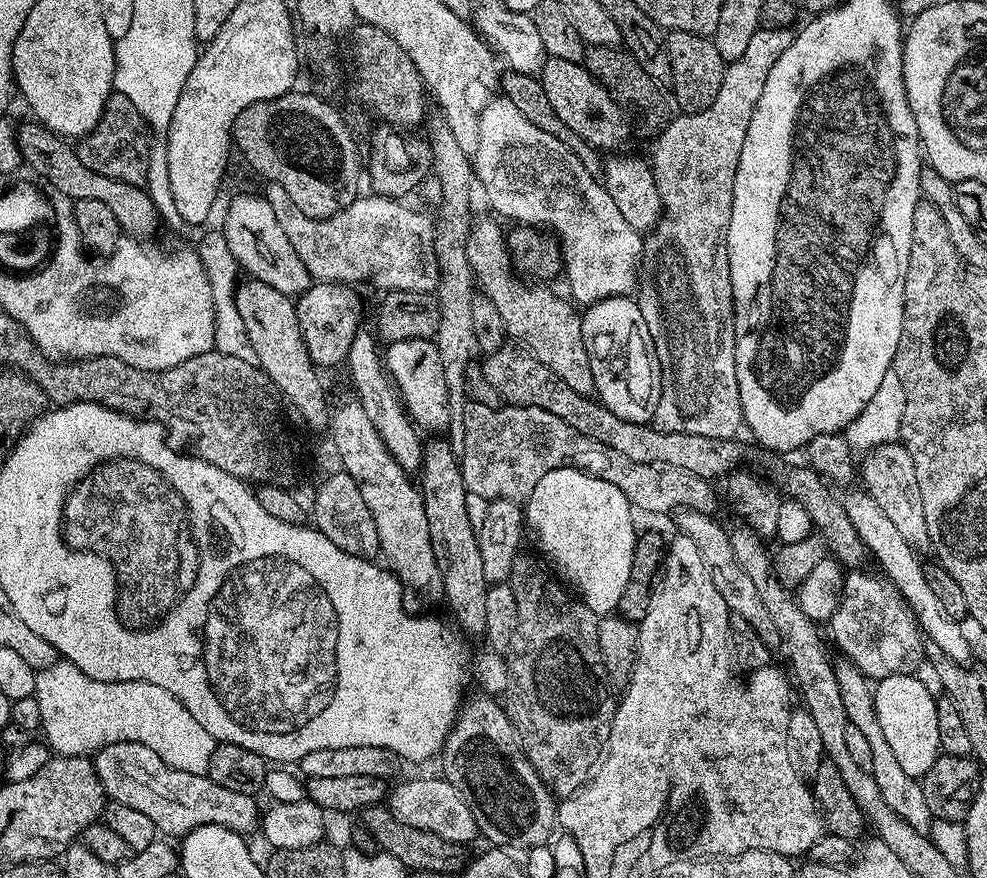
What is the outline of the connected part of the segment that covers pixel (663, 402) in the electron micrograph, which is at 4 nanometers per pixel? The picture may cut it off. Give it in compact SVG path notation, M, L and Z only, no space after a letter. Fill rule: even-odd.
M759 28L750 38L742 58L731 61L724 69L722 87L718 90L718 98L706 106L701 112L684 112L680 117L669 119L667 126L659 136L655 137L656 149L650 155L652 177L658 186L662 215L655 228L643 237L644 254L638 269L638 303L642 310L642 318L646 322L646 330L650 330L650 338L654 342L656 357L660 363L660 397L658 410L654 410L651 423L664 432L682 432L685 430L706 430L707 435L718 440L736 440L741 428L745 427L740 395L738 394L738 374L736 373L736 311L732 308L732 283L730 282L730 262L728 261L728 231L730 230L730 214L734 206L734 178L738 170L738 158L742 158L742 142L746 142L746 130L750 130L750 118L754 118L754 106L758 106L758 98L762 98L762 86L766 86L766 77L774 62L786 50L794 39L792 28Z

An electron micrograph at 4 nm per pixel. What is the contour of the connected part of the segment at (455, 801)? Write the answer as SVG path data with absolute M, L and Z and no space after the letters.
M408 780L386 796L387 807L404 824L418 826L418 830L430 830L430 834L438 834L438 838L446 838L455 844L471 845L472 839L478 836L474 814L470 814L470 806L462 794L449 780Z

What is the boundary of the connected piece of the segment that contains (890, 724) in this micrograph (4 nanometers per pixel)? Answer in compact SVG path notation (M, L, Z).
M891 676L875 685L872 697L878 726L886 734L886 743L898 758L906 774L922 778L934 766L937 756L941 755L938 742L937 697L926 690L922 682L911 676Z

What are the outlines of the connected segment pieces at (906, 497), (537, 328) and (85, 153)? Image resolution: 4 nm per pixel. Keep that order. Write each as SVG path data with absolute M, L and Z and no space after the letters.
M883 444L877 448L870 449L863 453L862 463L858 468L859 475L864 476L863 487L870 498L882 506L882 514L898 526L902 538L911 544L913 549L920 550L920 547L929 543L928 531L926 530L926 514L922 514L922 494L918 490L918 474L914 474L914 458L904 449L903 444Z
M477 219L466 242L466 256L479 291L494 302L502 314L507 335L512 340L516 339L513 341L517 345L527 348L538 362L542 362L542 366L550 366L550 370L554 370L554 374L558 374L570 390L595 397L594 374L590 370L590 357L586 354L586 342L582 338L581 313L567 299L564 301L562 297L555 296L548 286L521 279L512 265L505 229L500 229L501 221L496 220Z
M113 91L94 130L79 141L80 161L90 170L106 174L106 178L114 178L127 184L143 185L144 179L148 176L148 167L152 164L151 138L153 139L150 129L144 123L142 114L138 114L134 102L130 102L126 94Z

